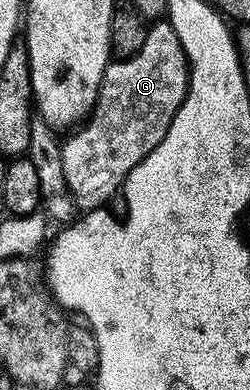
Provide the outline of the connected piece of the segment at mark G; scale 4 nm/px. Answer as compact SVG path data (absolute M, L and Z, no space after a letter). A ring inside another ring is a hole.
M155 21L148 26L145 45L141 45L137 54L127 59L116 58L107 64L95 108L82 126L72 130L68 134L72 135L67 140L64 138L60 146L67 190L74 197L76 208L95 209L91 207L101 206L114 191L116 194L122 188L123 182L127 180L129 173L133 173L135 166L145 157L149 157L149 153L153 153L157 145L161 145L165 133L169 133L169 125L177 109L181 109L185 101L190 80L191 69L187 66L181 41L173 25L166 21Z

